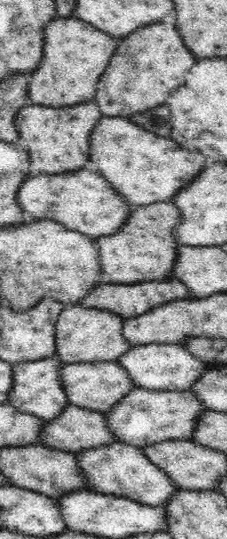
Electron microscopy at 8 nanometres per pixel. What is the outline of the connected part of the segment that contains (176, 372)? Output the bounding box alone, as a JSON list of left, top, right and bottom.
[118,344,209,391]

